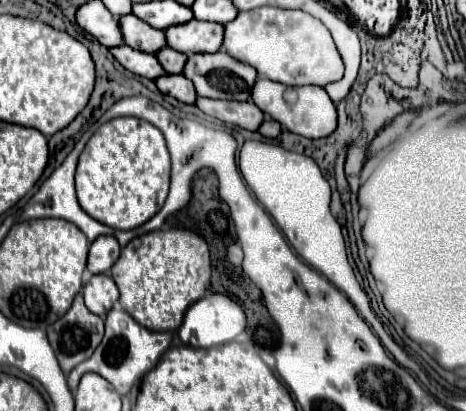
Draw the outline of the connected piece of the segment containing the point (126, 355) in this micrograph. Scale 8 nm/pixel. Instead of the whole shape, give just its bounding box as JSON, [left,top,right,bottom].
[67,305,171,395]

